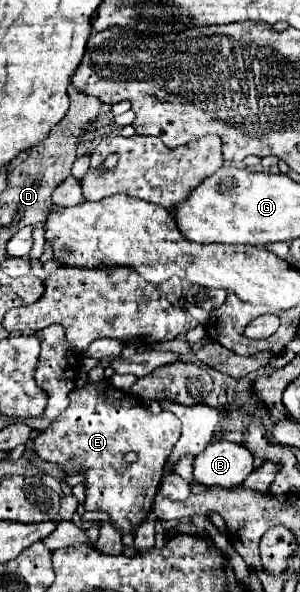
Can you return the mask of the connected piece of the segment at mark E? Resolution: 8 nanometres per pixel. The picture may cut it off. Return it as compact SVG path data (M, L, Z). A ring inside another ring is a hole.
M104 381L104 383L98 383L98 385L88 383L84 387L76 387L70 393L68 409L62 411L48 425L48 429L44 429L40 433L40 437L36 437L34 449L44 461L60 465L70 475L84 469L86 471L84 509L108 513L112 525L122 535L126 535L126 533L134 535L152 509L158 485L160 485L160 479L162 479L162 467L166 463L166 457L170 455L170 449L176 445L178 437L180 437L180 421L178 421L178 417L174 417L174 413L164 409L160 415L146 415L144 409L142 409L142 403L134 395L124 393L120 389L114 389L108 381ZM128 451L134 451L138 455L136 463L128 463L124 459L124 455Z

